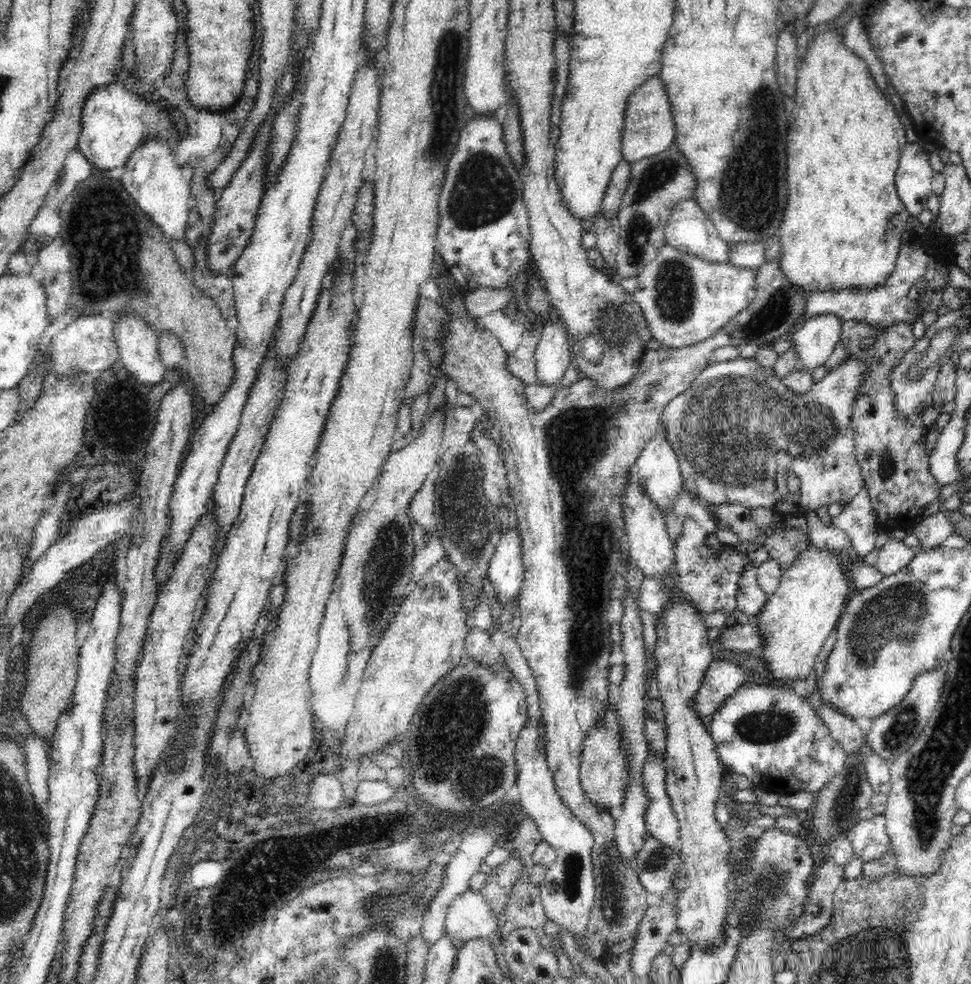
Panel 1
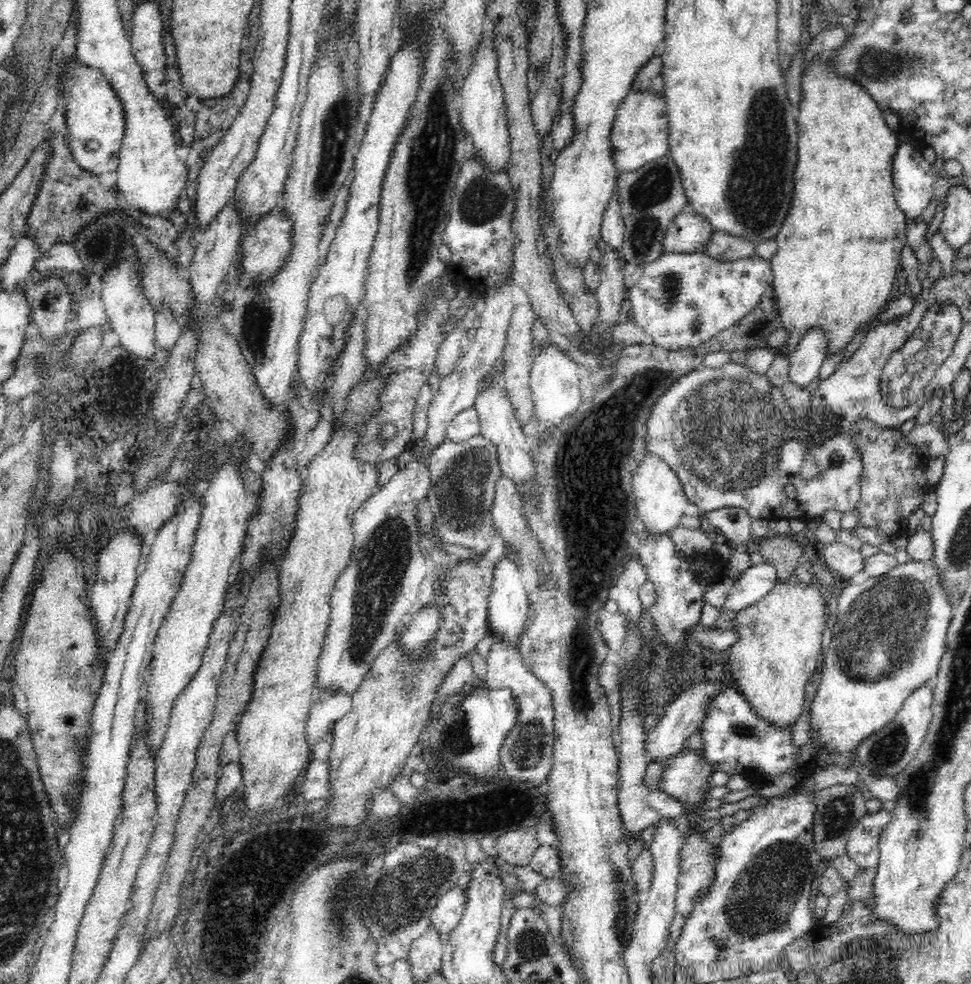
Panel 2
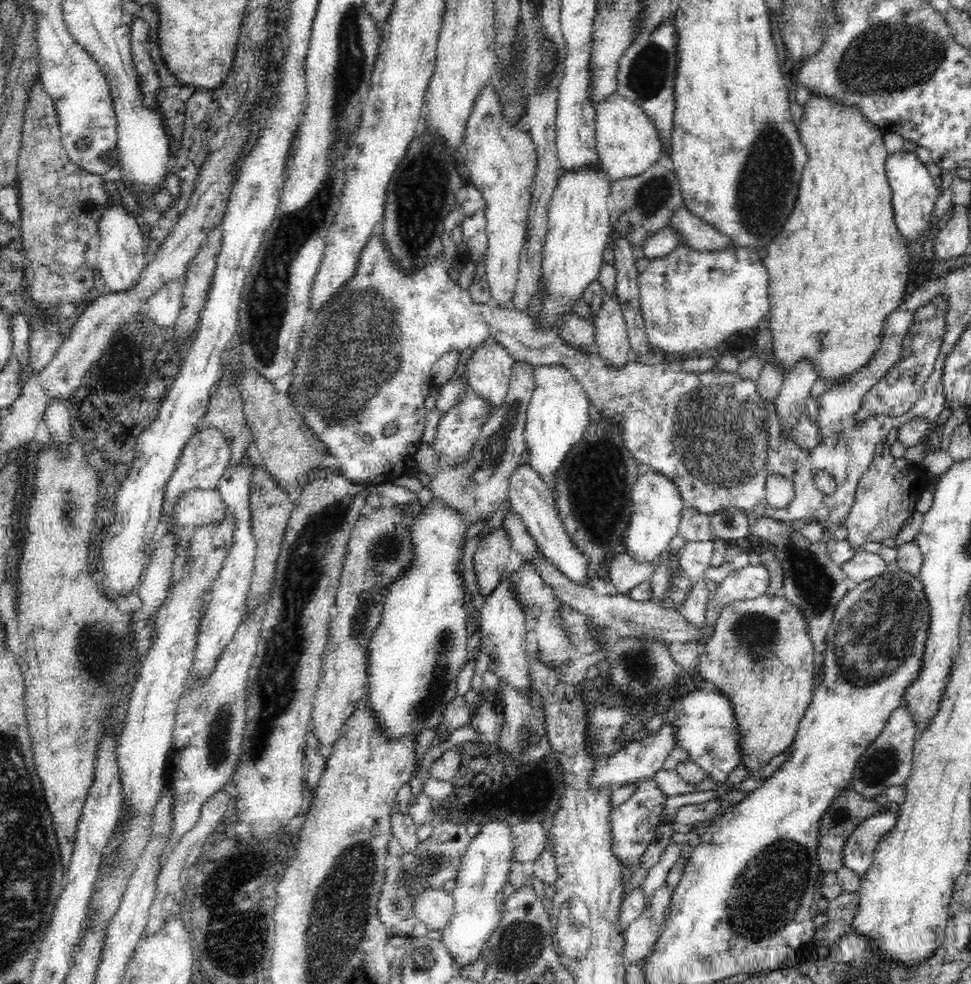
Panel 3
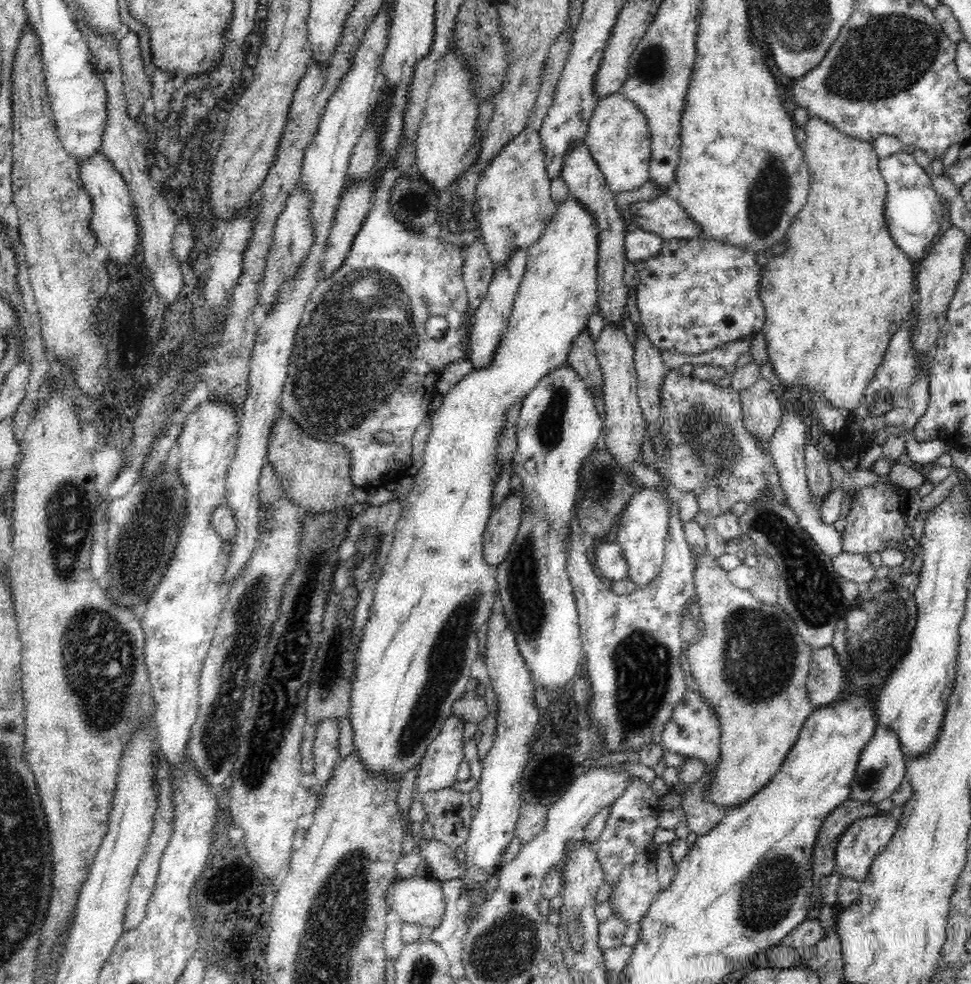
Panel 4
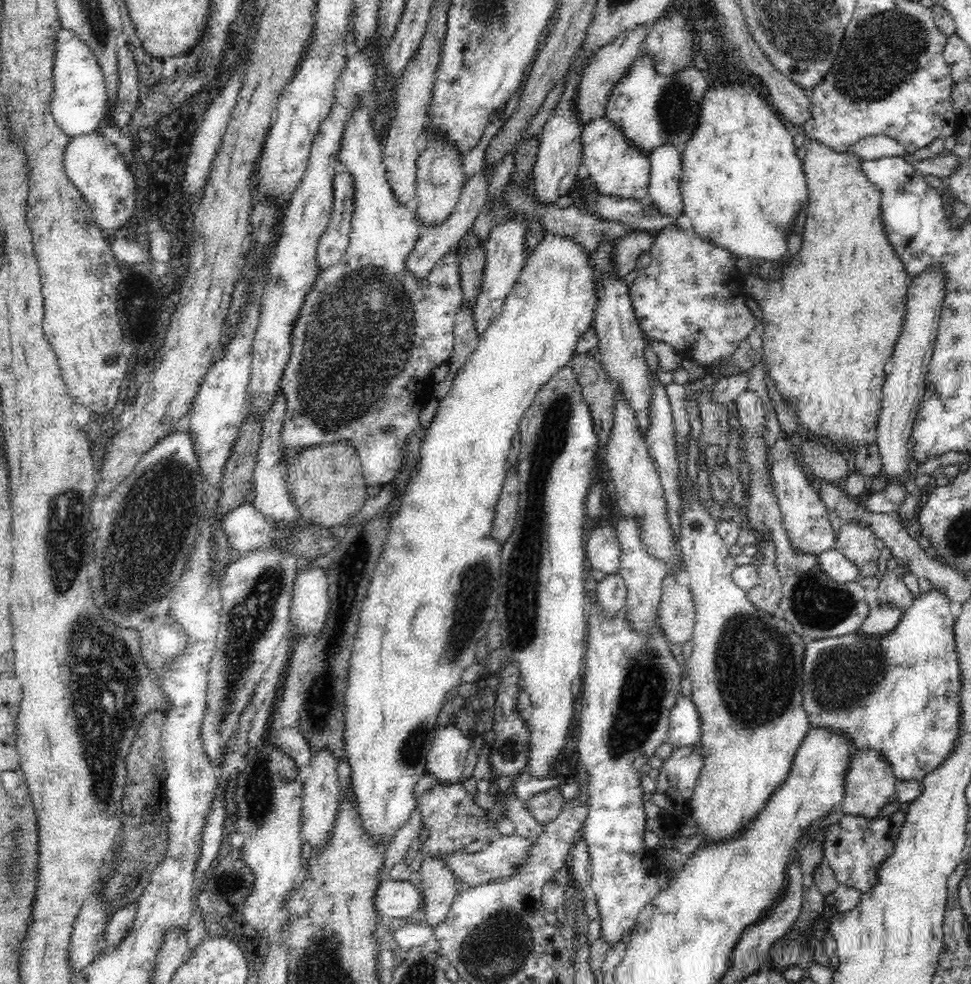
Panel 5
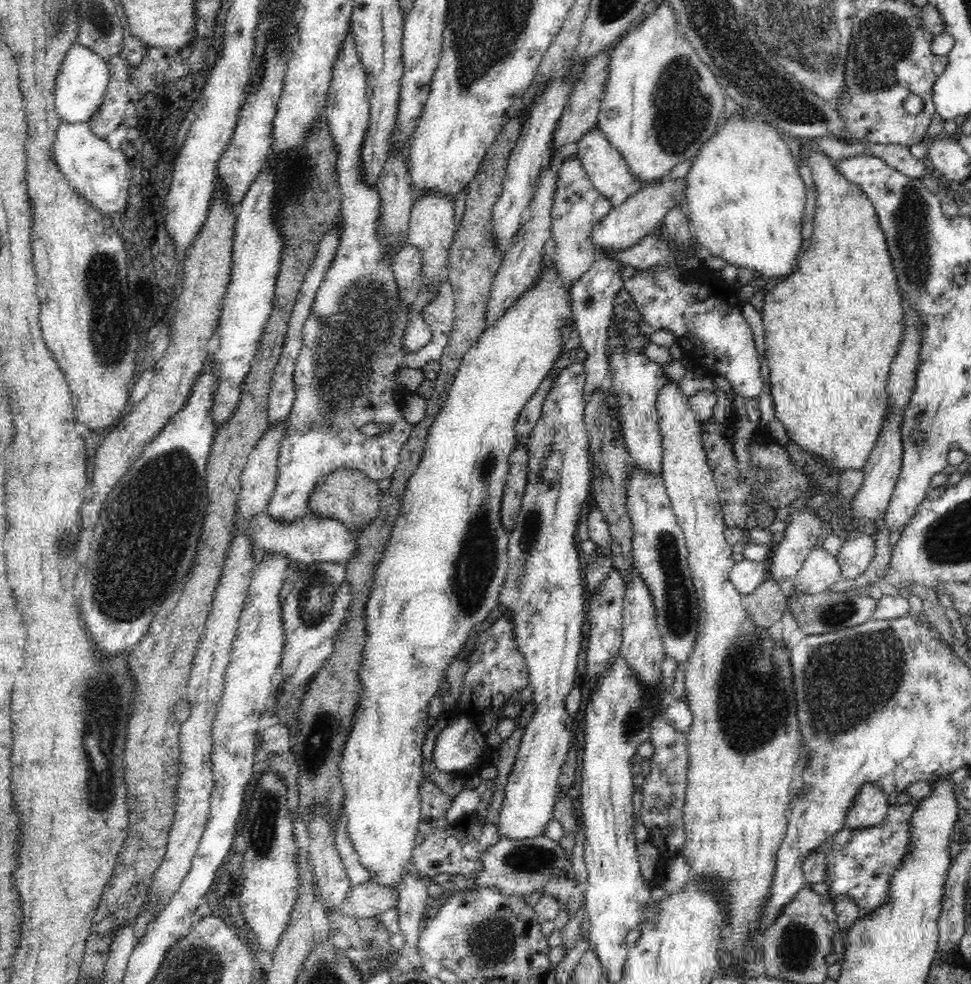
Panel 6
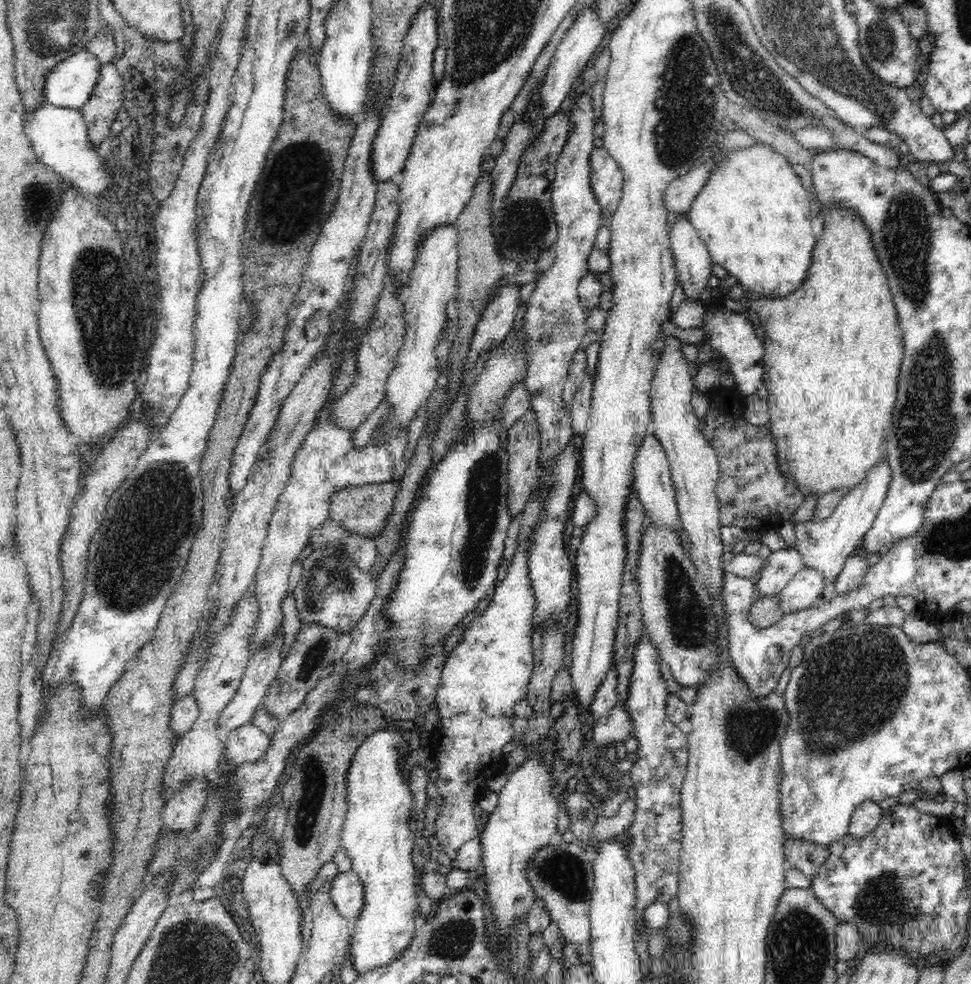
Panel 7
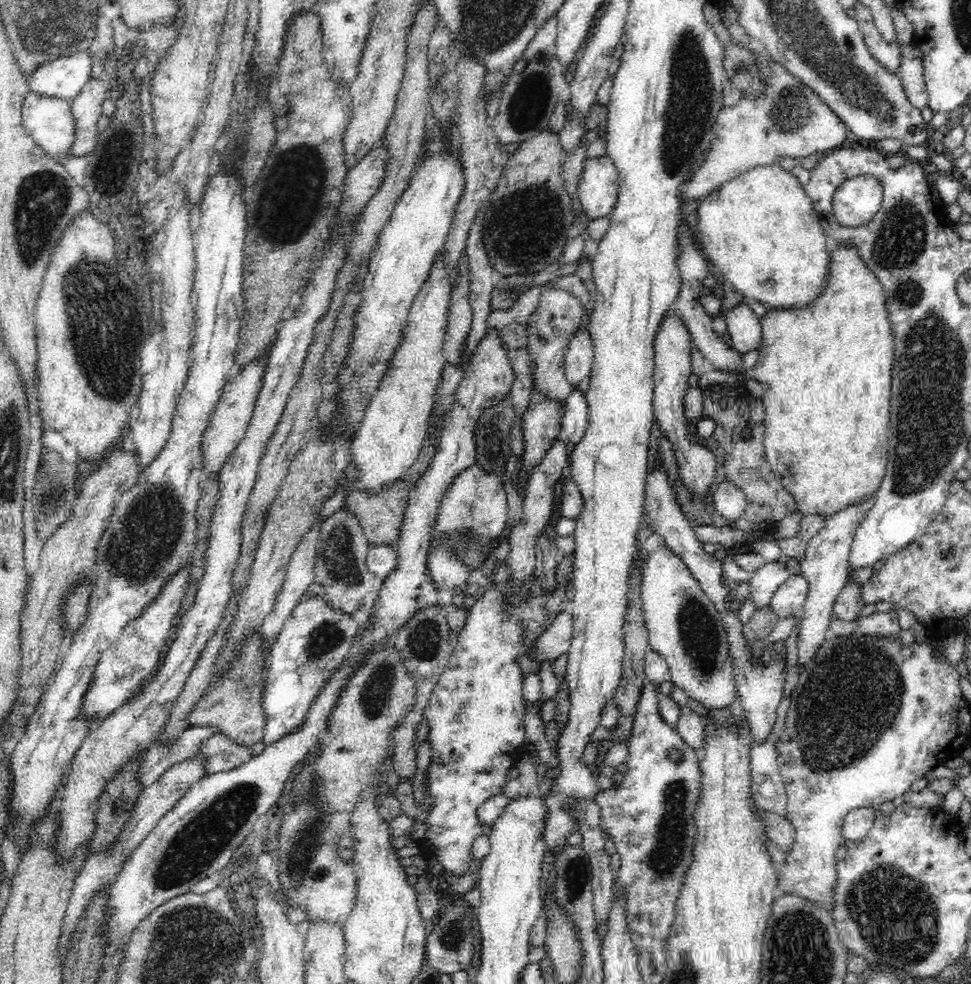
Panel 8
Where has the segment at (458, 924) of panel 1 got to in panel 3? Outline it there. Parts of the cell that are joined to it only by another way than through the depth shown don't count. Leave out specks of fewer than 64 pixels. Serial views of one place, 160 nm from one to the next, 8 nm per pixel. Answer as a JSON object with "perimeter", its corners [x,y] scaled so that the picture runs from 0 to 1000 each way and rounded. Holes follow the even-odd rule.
{"perimeter":[[[441,901],[425,911],[425,928],[426,931],[439,940],[440,945],[456,946],[459,940],[463,937],[467,927],[469,926],[467,908]]]}

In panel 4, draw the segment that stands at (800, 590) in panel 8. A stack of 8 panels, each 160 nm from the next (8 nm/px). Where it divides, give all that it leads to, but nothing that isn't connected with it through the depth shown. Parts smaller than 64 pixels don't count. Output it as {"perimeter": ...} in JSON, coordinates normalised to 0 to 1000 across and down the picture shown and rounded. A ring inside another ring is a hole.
{"perimeter":[[[867,560],[863,565],[856,566],[856,570],[859,579],[867,587],[886,595],[890,591],[897,591],[900,588],[902,579],[900,579],[893,566]]]}

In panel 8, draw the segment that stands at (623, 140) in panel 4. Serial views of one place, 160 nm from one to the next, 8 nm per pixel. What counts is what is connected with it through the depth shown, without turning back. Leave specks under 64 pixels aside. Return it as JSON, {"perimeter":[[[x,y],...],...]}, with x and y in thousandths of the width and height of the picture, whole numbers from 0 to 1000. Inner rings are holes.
{"perimeter":[[[626,158],[606,161],[594,187],[594,201],[609,224],[626,221],[633,212],[637,177]]]}

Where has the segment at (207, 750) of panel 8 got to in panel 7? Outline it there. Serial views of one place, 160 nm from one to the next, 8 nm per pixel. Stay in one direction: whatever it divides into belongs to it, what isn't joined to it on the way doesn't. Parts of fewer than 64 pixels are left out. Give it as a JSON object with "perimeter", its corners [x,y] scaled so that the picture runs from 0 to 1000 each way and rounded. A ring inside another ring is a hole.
{"perimeter":[[[254,735],[237,743],[230,756],[230,766],[241,778],[264,774],[276,764],[278,754],[280,748],[272,747],[264,738]]]}

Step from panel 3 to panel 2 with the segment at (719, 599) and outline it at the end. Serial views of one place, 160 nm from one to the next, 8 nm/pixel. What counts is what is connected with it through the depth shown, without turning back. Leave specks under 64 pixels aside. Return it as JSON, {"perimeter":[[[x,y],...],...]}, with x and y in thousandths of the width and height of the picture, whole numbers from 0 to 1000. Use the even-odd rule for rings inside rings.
{"perimeter":[[[789,570],[769,577],[751,600],[742,622],[764,620],[785,610],[800,592],[800,579]]]}

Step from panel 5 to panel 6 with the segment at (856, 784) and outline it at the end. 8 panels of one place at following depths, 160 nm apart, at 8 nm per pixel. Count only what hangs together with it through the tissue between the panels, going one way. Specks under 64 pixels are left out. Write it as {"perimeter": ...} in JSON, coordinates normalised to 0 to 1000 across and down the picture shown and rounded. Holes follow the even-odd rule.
{"perimeter":[[[891,798],[871,825],[870,840],[875,843],[904,839],[913,828],[915,809],[902,798]]]}

